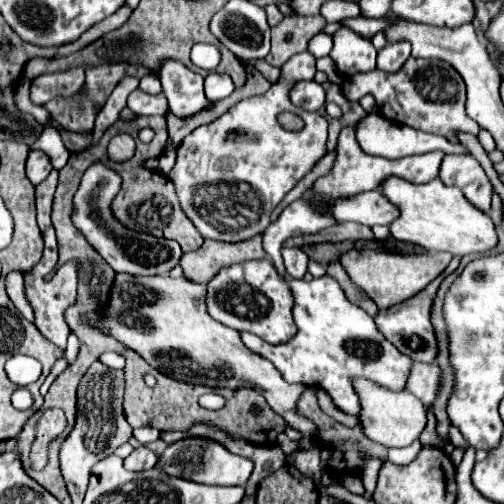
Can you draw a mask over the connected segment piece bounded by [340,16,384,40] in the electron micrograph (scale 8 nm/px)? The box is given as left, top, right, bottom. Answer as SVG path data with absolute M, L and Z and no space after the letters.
M344 18L344 20L340 20L340 24L342 26L348 26L348 28L352 28L352 30L356 30L356 32L360 32L364 38L372 38L376 34L376 32L380 32L382 28L384 28L384 20L374 20L374 18Z

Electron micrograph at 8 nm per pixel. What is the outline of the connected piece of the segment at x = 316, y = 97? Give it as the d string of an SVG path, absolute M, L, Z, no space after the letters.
M300 80L290 90L290 102L308 112L316 112L324 106L324 88L316 80Z

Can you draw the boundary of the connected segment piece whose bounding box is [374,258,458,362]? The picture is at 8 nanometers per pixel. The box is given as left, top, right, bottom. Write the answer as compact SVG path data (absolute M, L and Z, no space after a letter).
M454 258L450 262L450 266L432 282L428 284L422 292L418 292L414 298L410 298L408 302L404 304L396 304L392 308L386 308L386 310L378 310L378 314L374 316L374 322L378 326L378 330L384 334L384 338L388 338L388 342L392 342L402 354L408 354L412 356L414 360L418 362L434 362L436 358L436 340L434 340L434 328L430 324L430 302L442 282L442 278L446 274L450 274L454 268L458 266L458 260Z

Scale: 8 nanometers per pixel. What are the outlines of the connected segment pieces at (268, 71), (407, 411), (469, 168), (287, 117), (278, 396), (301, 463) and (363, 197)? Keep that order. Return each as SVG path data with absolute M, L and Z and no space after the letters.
M264 59L262 60L248 60L241 62L246 64L252 64L257 70L260 70L264 76L266 76L266 80L270 82L270 84L276 84L278 82L278 78L280 78L280 68L274 68L274 66L270 66Z
M352 378L352 386L360 398L360 426L364 430L366 438L372 438L372 442L384 444L384 446L408 446L412 440L416 440L424 426L426 426L426 408L424 404L414 398L410 392L400 390L388 390L384 386L376 386L374 382L368 382L366 378Z
M446 154L440 166L438 178L446 186L456 186L464 190L464 196L478 208L488 212L492 204L492 182L488 180L484 168L474 156Z
M284 112L284 114L280 116L280 122L282 122L284 128L288 128L288 130L300 130L300 128L304 126L304 122L302 122L298 116L290 114L290 112Z
M116 274L108 304L100 312L98 330L120 340L126 348L140 352L144 360L174 380L190 380L190 384L206 384L210 388L238 390L244 384L262 388L266 402L280 416L296 416L296 402L306 390L300 384L288 384L280 372L262 356L244 346L240 334L206 314L204 284L192 284L186 278L170 276L130 276Z
M318 448L312 450L300 450L296 452L288 462L292 462L302 474L312 478L314 482L320 480L320 458L318 458Z
M378 190L356 194L356 198L336 198L328 214L336 222L358 222L364 226L386 226L398 216L396 208Z

